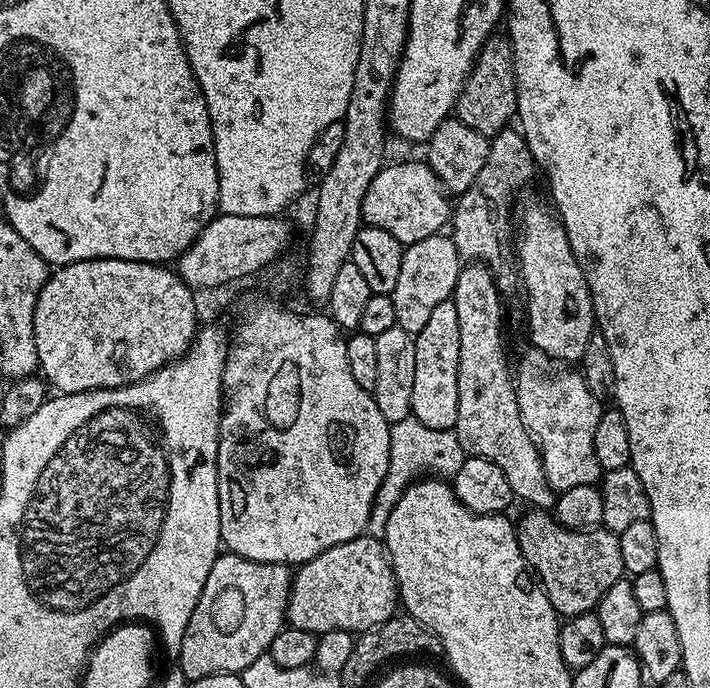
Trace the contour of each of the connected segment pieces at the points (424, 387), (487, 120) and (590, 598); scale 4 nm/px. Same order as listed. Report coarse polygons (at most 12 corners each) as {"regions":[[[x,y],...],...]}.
{"regions":[[[438,302],[415,336],[412,416],[458,422],[458,310]],[[507,35],[476,52],[454,116],[491,138],[515,110]],[[533,507],[515,525],[525,565],[561,617],[625,575],[617,533]]]}

